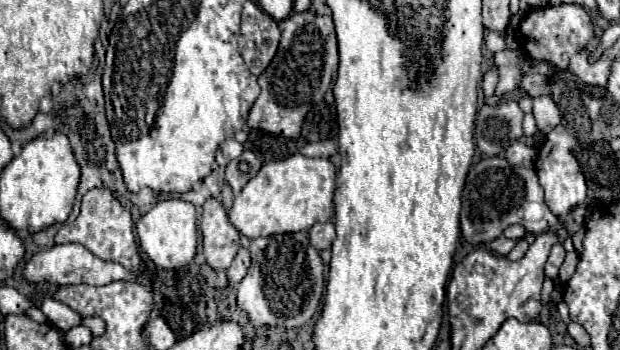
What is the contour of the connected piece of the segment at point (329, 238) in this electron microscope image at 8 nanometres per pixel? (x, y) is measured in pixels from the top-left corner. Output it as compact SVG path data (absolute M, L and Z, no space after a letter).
M333 221L315 223L315 225L309 229L309 239L311 239L313 247L317 247L319 251L329 249L331 243L335 241L335 225L333 225Z

